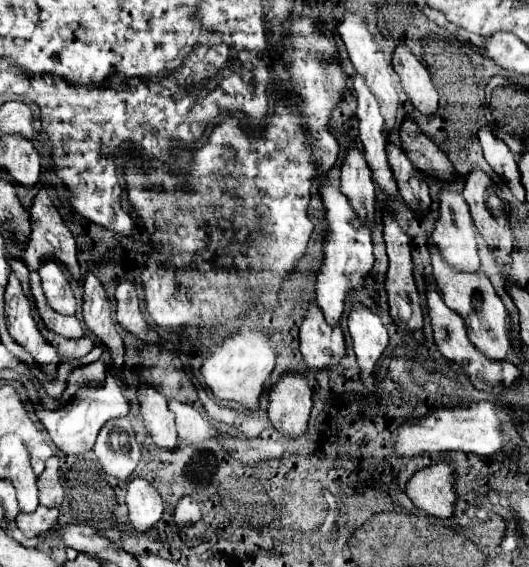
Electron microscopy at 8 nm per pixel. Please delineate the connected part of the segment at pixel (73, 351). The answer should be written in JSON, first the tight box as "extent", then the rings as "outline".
{"extent":[42,331,94,361],"outline":[[[42,331],[42,335],[46,335],[46,341],[48,343],[54,343],[60,359],[74,359],[74,361],[78,361],[80,357],[84,357],[86,353],[90,353],[92,347],[94,347],[94,343],[88,337],[66,339],[66,337],[54,335],[50,331]]]}

